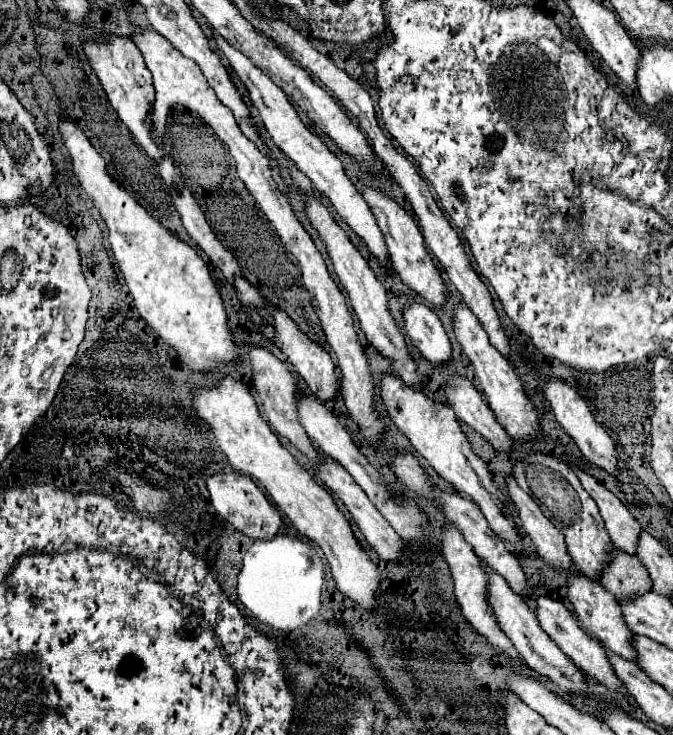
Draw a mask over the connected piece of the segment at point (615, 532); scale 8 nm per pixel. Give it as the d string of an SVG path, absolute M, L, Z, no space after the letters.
M569 464L571 470L577 474L581 486L589 492L589 496L597 502L601 518L605 520L605 528L611 536L611 542L623 552L627 554L635 554L635 546L637 546L637 536L641 532L639 522L629 514L627 506L611 492L607 490L597 478L593 478L591 474L585 474L579 466Z

